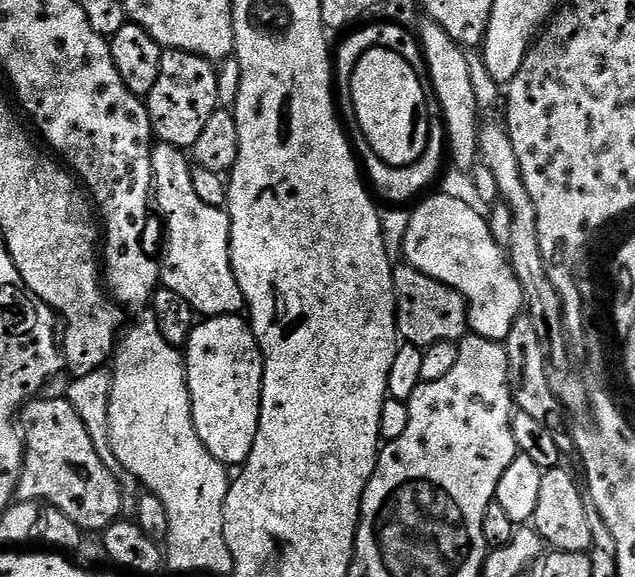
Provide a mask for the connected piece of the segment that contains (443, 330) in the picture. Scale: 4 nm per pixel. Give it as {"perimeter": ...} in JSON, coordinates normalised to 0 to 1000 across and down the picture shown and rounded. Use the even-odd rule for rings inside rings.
{"perimeter":[[[639,458],[624,459],[617,466],[613,496],[619,504],[619,530],[625,539],[625,579],[636,594],[671,603],[685,593],[717,593],[737,577],[735,525],[718,503],[709,503],[701,492]]]}

